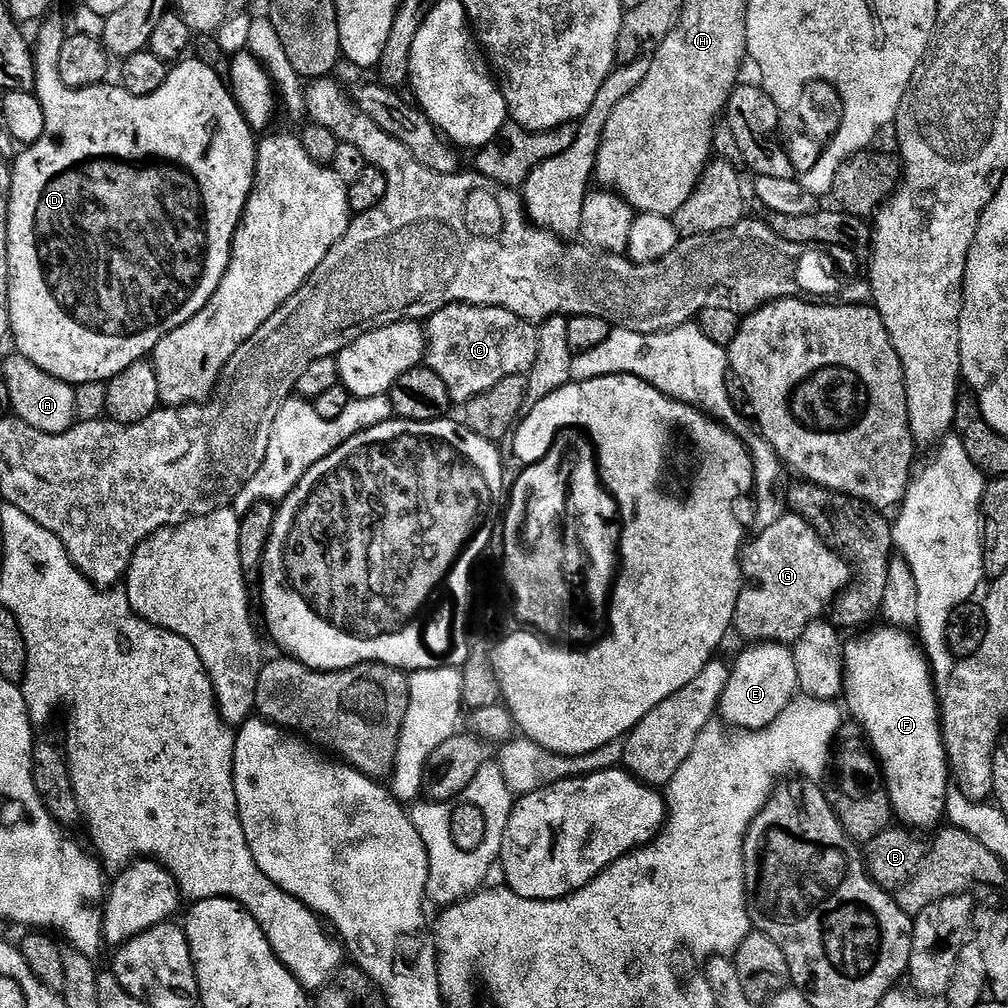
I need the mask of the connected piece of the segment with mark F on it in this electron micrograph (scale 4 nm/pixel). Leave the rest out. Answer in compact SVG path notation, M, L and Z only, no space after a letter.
M884 626L881 632L847 641L846 700L848 696L848 708L860 719L883 767L893 813L909 825L939 825L948 800L950 765L942 731L942 704L936 701L938 688L923 651L906 636L903 631Z

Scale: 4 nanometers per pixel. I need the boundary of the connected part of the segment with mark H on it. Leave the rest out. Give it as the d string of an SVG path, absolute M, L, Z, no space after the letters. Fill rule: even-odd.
M743 7L732 8L729 12L691 12L655 49L650 74L646 74L638 90L622 98L614 114L610 114L596 159L595 183L600 183L601 189L615 193L637 213L646 216L675 217L676 212L686 206L686 198L694 194L700 175L714 156L712 138L718 117L728 107L730 94L741 79L740 67L744 60L746 64L748 56L748 18Z

